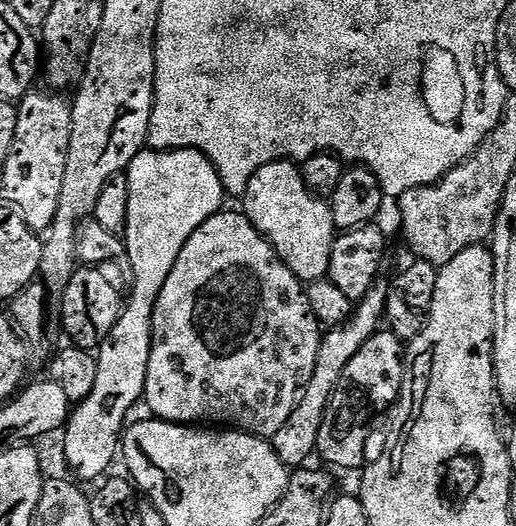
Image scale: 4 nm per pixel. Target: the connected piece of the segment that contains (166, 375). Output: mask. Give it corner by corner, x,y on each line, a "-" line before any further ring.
240,211
216,212
183,246
175,266
163,282
163,290
157,295
153,304
153,345
149,351
147,362
147,378
145,379
145,394
143,404
149,407
148,415
167,423
192,426
224,426
229,430
245,432
264,438
271,438
283,430
287,418
291,418
293,407
303,391
303,385
309,379
315,366
315,358
321,345
323,335
322,325
318,324
315,314
309,305
309,294
306,285
298,280
285,263
277,257
275,251
267,241
261,237
259,230
255,230
253,223

